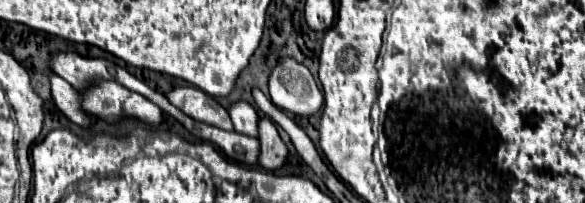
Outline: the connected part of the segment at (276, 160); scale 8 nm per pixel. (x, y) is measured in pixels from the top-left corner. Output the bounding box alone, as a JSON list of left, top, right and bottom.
[260,118,288,170]

